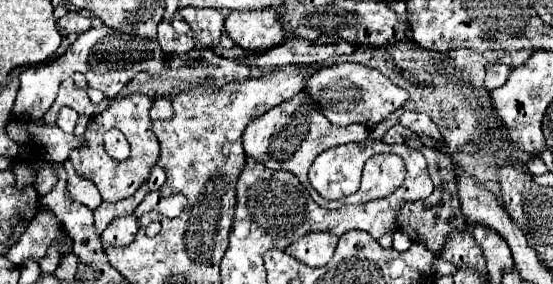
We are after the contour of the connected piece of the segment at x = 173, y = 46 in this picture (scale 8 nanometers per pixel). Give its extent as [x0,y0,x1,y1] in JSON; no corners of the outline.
[157,20,193,54]

